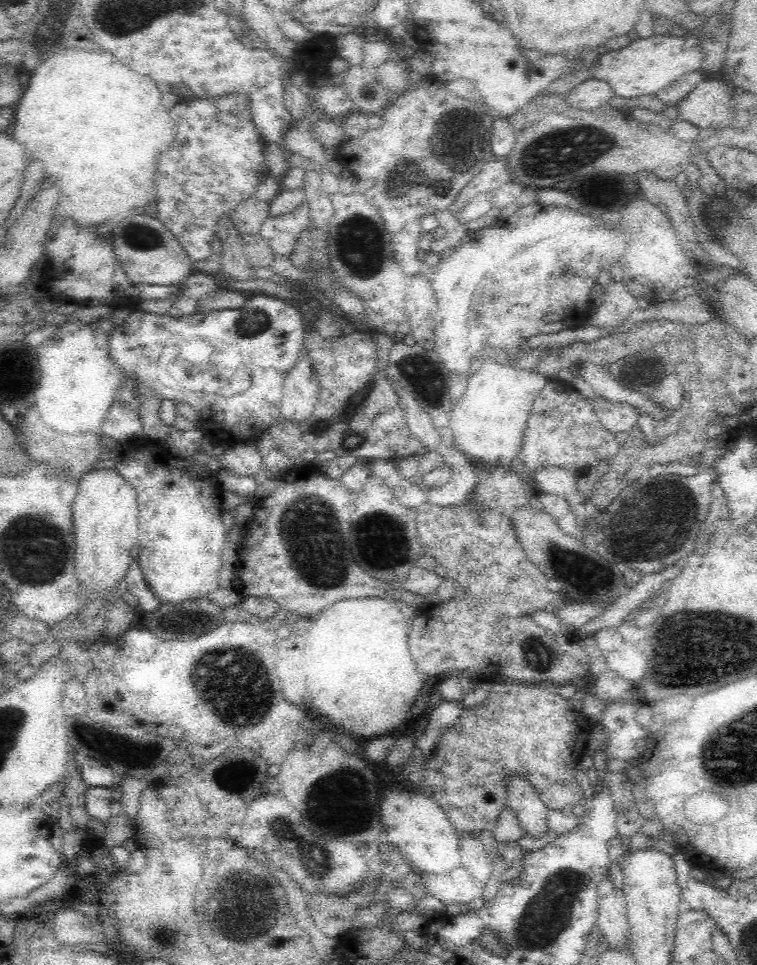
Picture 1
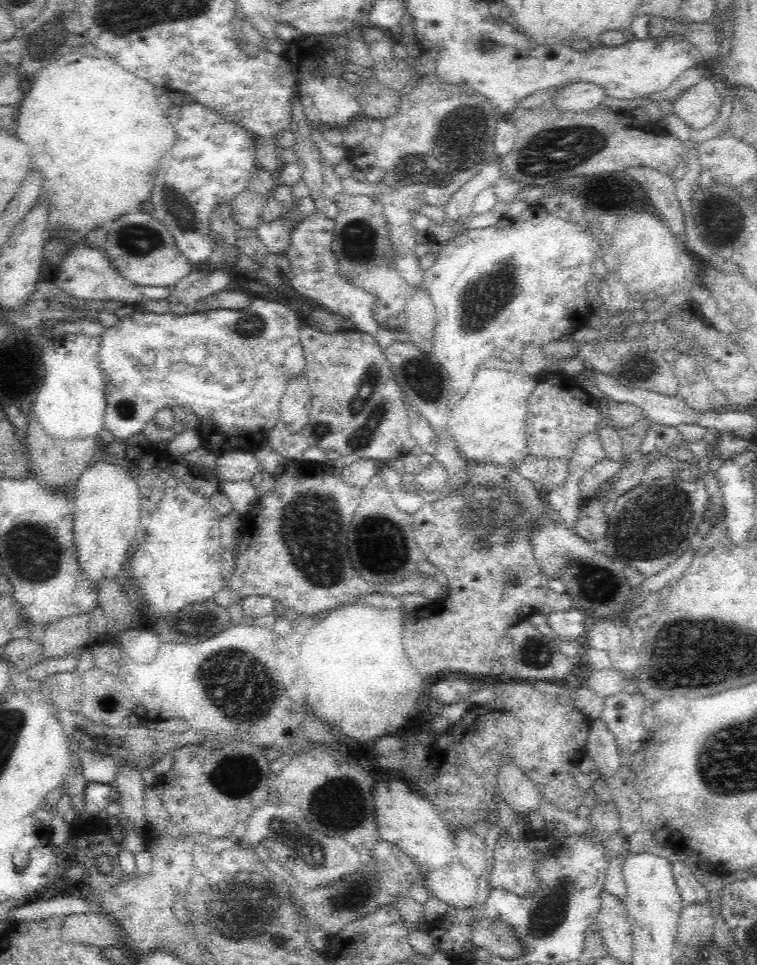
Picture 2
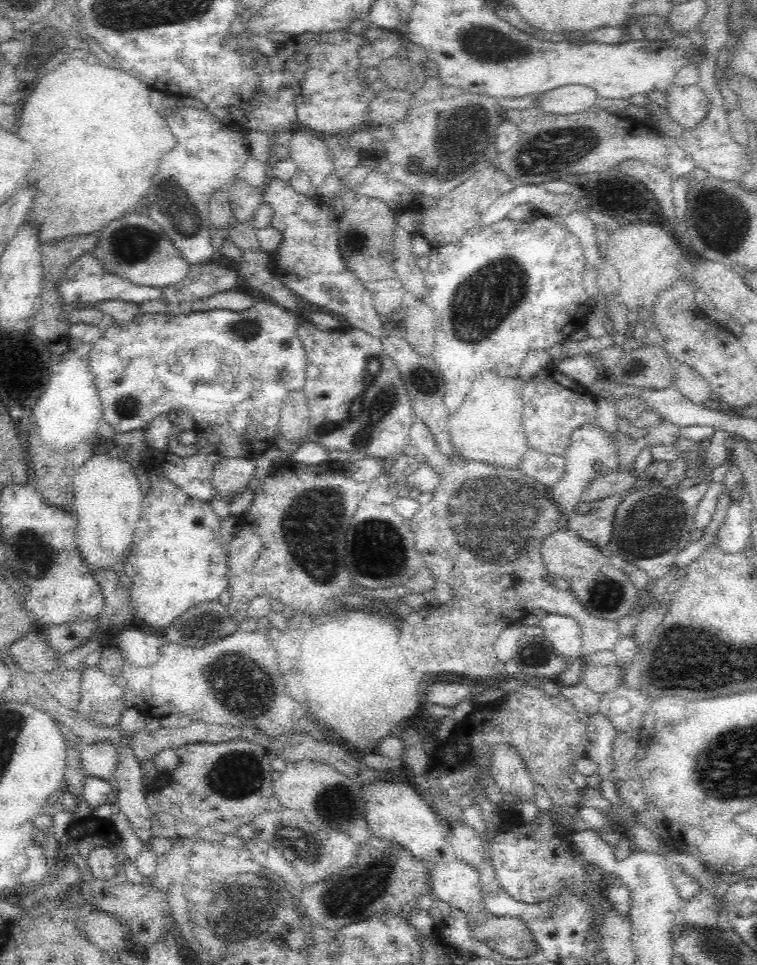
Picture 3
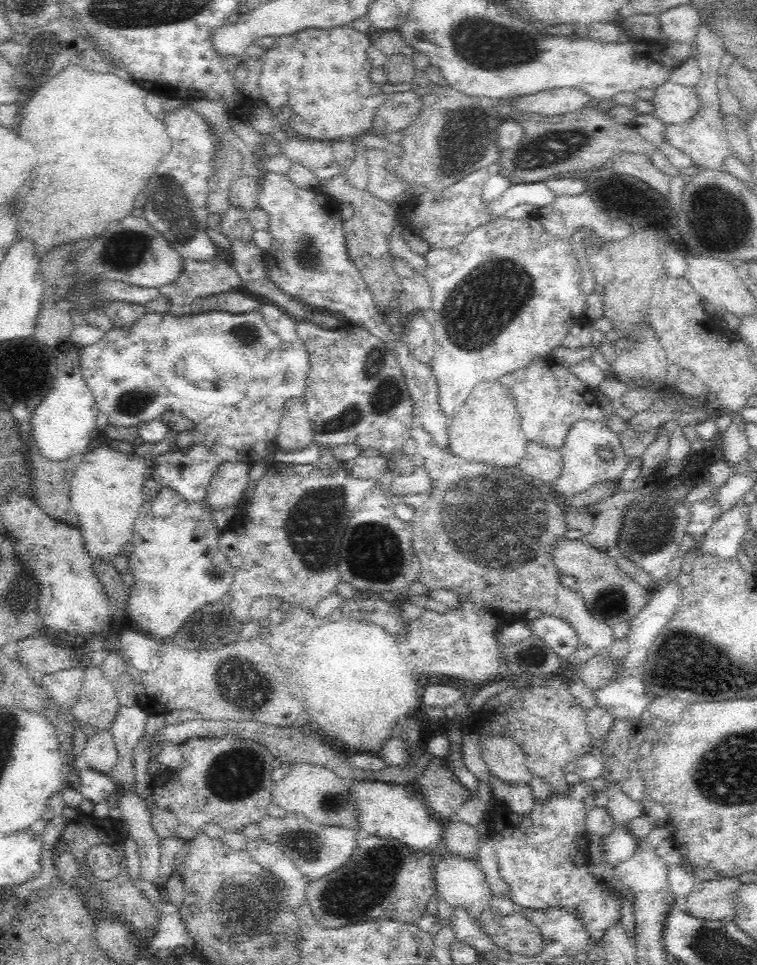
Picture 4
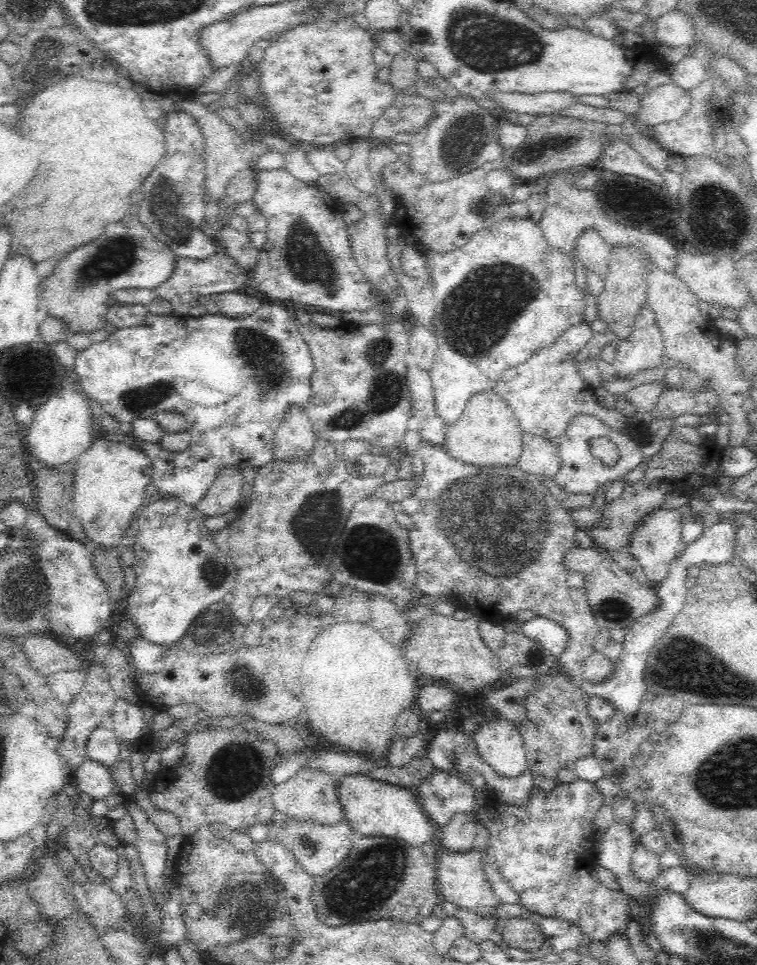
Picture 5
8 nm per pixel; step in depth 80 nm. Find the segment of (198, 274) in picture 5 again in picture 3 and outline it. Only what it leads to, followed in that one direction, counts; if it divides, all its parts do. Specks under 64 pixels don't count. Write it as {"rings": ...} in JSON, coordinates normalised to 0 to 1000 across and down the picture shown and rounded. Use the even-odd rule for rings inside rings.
{"rings":[[[281,272],[251,275],[248,286],[240,292],[215,299],[214,313],[222,318],[219,323],[227,326],[251,325],[256,322],[256,313],[306,302],[314,286],[309,280]]]}

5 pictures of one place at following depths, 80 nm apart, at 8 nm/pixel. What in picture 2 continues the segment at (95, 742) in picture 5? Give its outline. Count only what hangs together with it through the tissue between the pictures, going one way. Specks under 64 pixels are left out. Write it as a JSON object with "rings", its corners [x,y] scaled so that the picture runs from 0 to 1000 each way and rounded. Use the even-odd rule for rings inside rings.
{"rings":[[[108,779],[106,783],[110,804],[118,812],[151,813],[157,795],[151,787],[124,779]]]}

